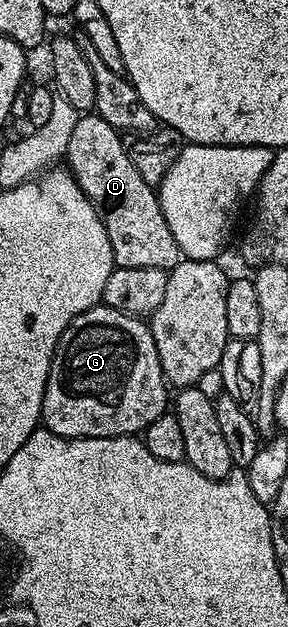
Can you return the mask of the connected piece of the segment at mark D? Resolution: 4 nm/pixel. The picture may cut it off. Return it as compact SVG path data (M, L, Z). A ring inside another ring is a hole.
M94 112L84 113L73 128L73 137L65 155L66 169L77 180L81 192L99 212L105 224L109 244L113 248L115 265L121 268L161 268L170 272L181 260L177 240L165 224L156 187L141 180L141 172L133 168L120 131L114 130Z

